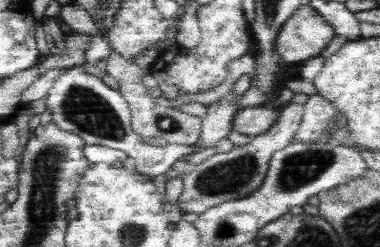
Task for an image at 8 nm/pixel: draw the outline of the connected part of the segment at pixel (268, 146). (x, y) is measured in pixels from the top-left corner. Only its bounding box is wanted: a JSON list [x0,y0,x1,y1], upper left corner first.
[177,102,304,214]

